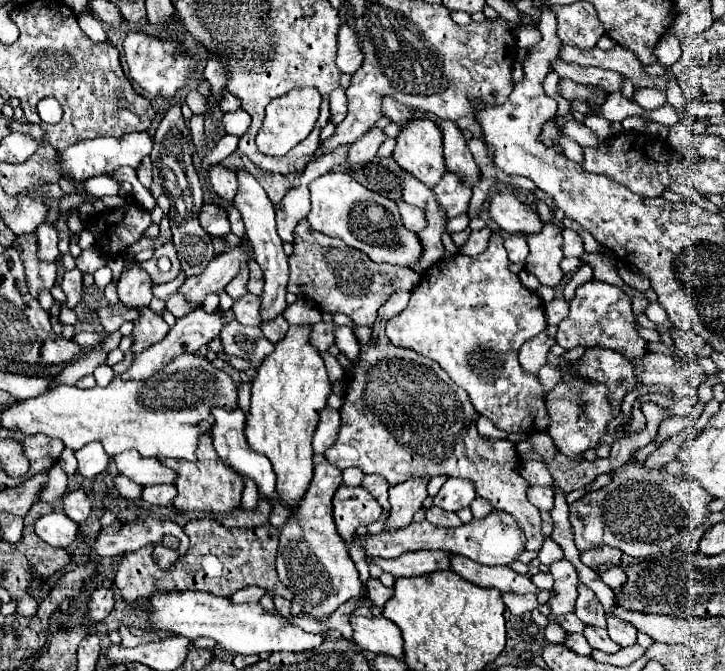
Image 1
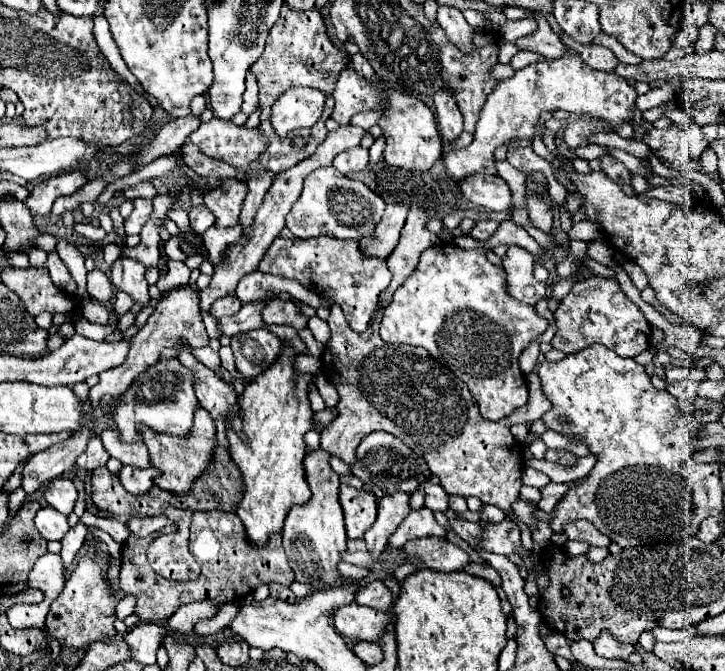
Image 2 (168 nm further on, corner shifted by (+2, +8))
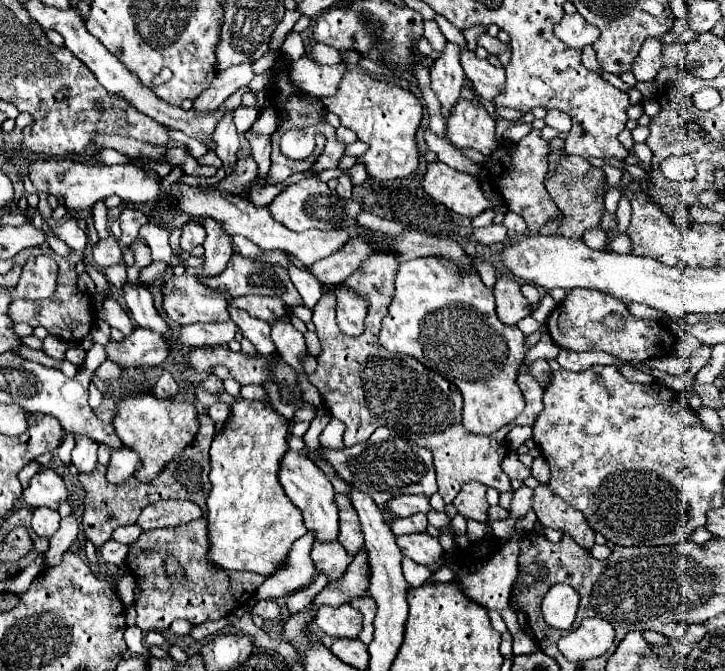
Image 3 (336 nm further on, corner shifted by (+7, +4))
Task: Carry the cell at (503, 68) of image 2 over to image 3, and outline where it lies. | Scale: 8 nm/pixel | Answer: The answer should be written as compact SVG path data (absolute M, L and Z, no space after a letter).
M466 46L460 48L460 64L464 66L464 74L472 80L476 92L484 100L492 100L504 88L504 68L496 68L486 60L480 60Z

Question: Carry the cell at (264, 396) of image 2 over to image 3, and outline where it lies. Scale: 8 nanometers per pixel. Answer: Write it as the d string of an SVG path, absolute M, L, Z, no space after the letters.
M240 400L230 406L230 418L224 428L214 436L210 448L210 482L212 490L208 496L208 530L210 530L210 556L208 560L222 570L250 570L262 576L270 576L286 566L288 550L300 536L306 534L300 508L284 494L278 472L280 458L288 450L288 436L292 422L266 406L264 400Z

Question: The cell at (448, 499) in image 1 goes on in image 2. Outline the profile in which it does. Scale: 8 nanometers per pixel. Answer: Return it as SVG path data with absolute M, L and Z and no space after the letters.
M425 482L425 508L433 510L433 512L445 512L447 510L447 498L449 494L443 490L443 486L433 484L433 482Z

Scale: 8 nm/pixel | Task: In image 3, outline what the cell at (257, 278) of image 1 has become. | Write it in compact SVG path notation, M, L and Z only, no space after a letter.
M232 302L228 304L228 312L230 312L230 318L242 330L242 336L248 338L260 354L272 354L276 350L276 346L270 340L270 324L268 322L254 320L250 314L244 314L244 310L236 310L232 306Z

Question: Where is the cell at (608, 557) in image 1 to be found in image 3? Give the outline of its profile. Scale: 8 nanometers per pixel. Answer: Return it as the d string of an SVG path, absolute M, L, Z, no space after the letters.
M542 484L534 490L532 508L542 526L570 534L586 550L590 550L594 546L596 534L588 526L582 512L578 512L576 508L572 508L564 500L560 500L554 492L550 492L548 486Z

